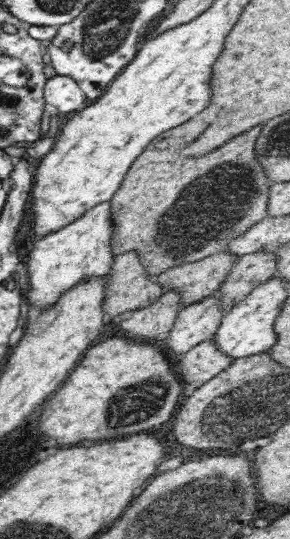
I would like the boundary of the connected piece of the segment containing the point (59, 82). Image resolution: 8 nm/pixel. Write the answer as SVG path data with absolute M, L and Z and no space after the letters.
M58 73L47 80L43 98L51 111L56 113L80 112L92 104L74 80Z

